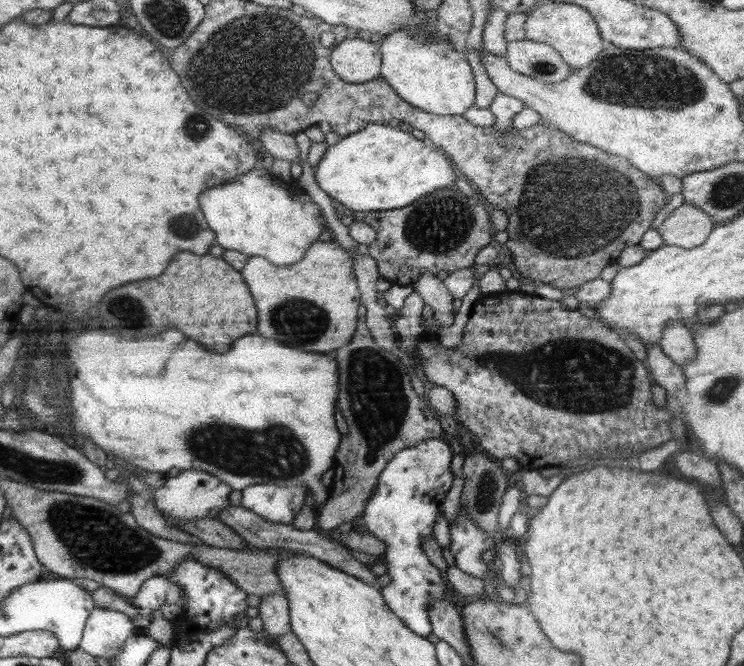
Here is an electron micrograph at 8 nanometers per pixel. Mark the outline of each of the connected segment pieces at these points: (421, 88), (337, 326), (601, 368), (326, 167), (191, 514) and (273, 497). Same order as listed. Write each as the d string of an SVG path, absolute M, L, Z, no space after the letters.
M413 24L408 29L396 29L381 41L381 77L408 104L437 115L462 115L475 104L475 76L464 51L452 47L450 36Z
M336 240L314 242L300 263L290 266L276 266L261 257L248 257L248 263L240 270L252 298L258 308L258 328L256 332L264 338L280 340L284 346L296 346L312 352L328 352L346 346L356 331L361 292L353 271L351 256Z
M508 291L493 293L493 295L481 295L473 305L470 317L463 330L462 341L456 349L448 349L440 344L439 340L431 335L426 328L416 350L416 359L422 361L422 368L430 382L447 388L456 399L457 407L454 418L461 427L470 430L470 433L479 440L479 446L486 450L493 458L516 458L521 469L541 470L544 467L554 467L566 462L576 462L576 459L586 454L596 454L620 449L622 452L636 452L636 450L654 449L662 446L664 442L672 439L670 431L671 416L664 408L659 408L652 400L651 377L647 373L646 363L636 359L636 356L622 342L622 336L609 327L586 316L578 308L575 310L564 309L560 300L548 300L540 298L532 292Z
M375 123L329 146L314 171L318 186L330 199L354 212L410 206L426 194L456 187L458 176L453 162L437 146L398 127Z
M182 470L174 477L167 476L164 485L153 491L155 507L165 517L170 526L177 526L177 522L190 522L197 518L217 518L228 505L232 488L220 478L202 470Z
M254 484L243 488L242 506L263 516L273 523L291 525L293 516L305 503L310 492L305 484L298 486L276 486Z

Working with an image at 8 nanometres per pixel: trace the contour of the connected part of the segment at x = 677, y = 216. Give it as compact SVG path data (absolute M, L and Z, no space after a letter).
M684 203L668 214L657 230L664 244L691 249L704 244L714 226L706 212Z

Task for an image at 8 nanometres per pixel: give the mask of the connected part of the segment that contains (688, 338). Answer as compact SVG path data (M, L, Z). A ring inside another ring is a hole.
M669 320L662 332L659 345L672 362L684 366L689 360L695 358L697 348L693 336L682 320Z

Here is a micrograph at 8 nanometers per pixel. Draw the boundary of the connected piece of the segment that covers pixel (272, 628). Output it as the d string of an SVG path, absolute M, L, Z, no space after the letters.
M284 593L261 596L259 617L263 620L263 628L274 641L291 630L288 603Z

